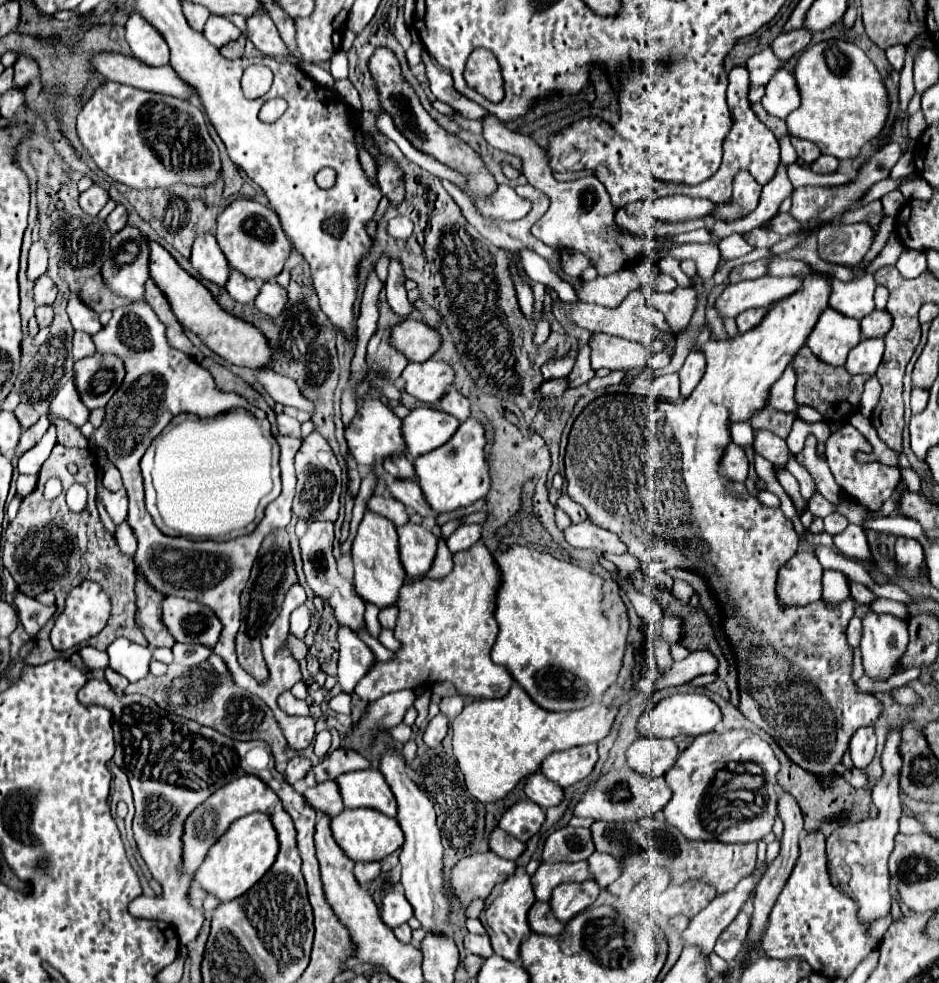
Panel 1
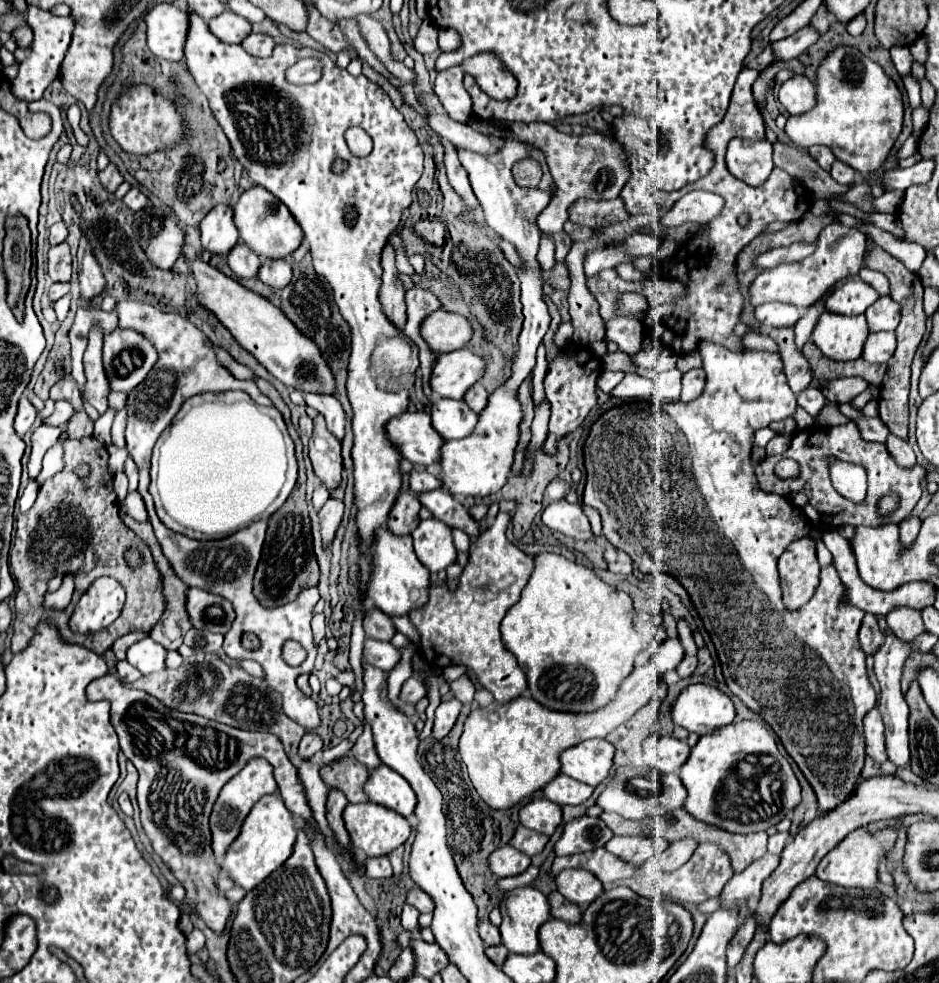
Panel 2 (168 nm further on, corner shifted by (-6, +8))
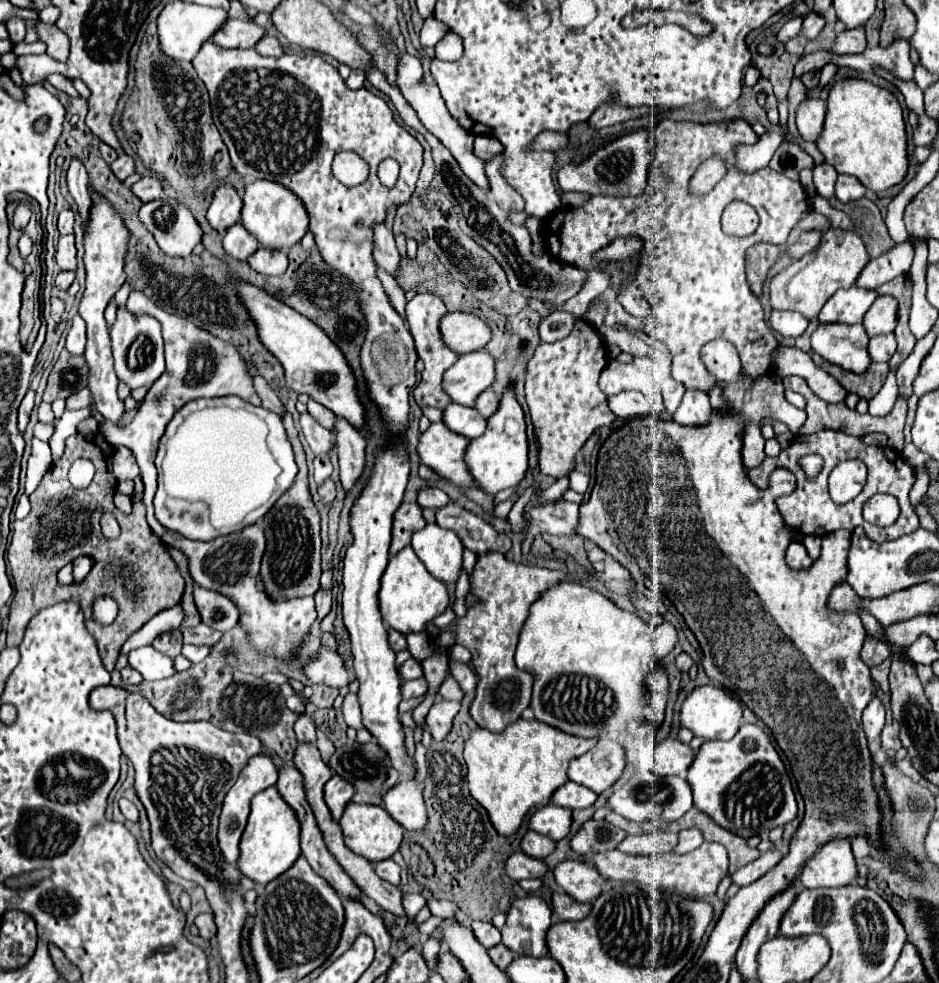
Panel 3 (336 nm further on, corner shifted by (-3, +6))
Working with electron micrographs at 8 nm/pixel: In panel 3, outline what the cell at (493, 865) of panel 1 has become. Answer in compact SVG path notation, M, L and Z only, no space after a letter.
M515 853L513 857L507 859L507 875L515 881L521 879L543 879L545 873L549 871L549 865L541 859L533 859L525 853Z

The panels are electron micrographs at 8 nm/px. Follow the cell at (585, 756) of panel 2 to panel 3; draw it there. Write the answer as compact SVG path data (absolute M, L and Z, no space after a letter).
M599 739L591 751L571 761L569 779L601 795L621 777L625 765L625 749L617 741Z

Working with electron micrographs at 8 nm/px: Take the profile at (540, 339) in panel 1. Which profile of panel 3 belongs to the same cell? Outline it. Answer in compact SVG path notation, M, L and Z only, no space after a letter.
M529 487L521 497L515 502L511 511L508 514L507 521L509 521L511 528L514 532L523 533L525 525L523 523L522 513L525 506L530 502L531 495L533 495L533 487Z

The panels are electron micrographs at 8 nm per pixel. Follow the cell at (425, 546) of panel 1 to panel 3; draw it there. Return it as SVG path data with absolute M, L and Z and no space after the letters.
M437 523L435 525L425 525L419 533L413 533L411 547L417 553L417 557L425 563L427 571L433 577L437 577L443 583L455 583L459 579L461 569L463 569L463 543L453 531L443 529Z

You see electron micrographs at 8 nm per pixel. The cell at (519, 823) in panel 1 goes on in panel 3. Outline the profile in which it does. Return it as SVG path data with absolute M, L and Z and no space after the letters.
M545 805L539 807L531 821L529 821L529 829L551 837L553 841L561 841L563 837L569 835L571 831L571 811L565 807L557 807L557 805Z

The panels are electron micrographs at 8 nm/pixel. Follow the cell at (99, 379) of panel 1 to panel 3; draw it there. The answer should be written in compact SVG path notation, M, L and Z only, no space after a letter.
M119 307L117 321L111 327L111 345L113 345L117 377L125 381L131 389L137 389L141 385L151 385L165 371L161 325L151 315L135 317L131 311L127 311L127 307Z

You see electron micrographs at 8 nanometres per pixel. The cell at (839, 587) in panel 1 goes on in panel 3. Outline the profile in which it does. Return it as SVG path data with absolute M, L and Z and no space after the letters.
M805 535L805 537L803 537L803 545L807 547L807 551L809 551L809 555L811 555L813 559L819 557L819 553L821 553L821 537Z

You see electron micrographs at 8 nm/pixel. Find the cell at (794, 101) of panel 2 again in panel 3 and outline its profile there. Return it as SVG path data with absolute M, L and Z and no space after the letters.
M805 99L797 109L797 129L803 141L817 143L819 133L823 131L825 121L825 101L823 99Z

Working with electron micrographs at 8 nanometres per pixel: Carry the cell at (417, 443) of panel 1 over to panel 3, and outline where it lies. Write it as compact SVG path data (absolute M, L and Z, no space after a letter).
M457 403L449 405L443 411L443 421L451 431L465 435L469 439L481 437L487 429L487 419L483 419L477 409L463 407L463 405L457 405Z

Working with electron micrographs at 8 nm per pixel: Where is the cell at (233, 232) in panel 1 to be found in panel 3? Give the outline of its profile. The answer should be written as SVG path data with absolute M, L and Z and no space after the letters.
M257 179L245 187L241 223L249 233L259 239L261 245L269 249L289 249L291 245L299 243L301 237L307 233L309 217L307 209L303 209L303 201L299 201L299 197L295 197L285 185Z

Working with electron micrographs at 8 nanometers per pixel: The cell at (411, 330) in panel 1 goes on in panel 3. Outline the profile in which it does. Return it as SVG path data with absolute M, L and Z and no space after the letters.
M447 313L441 321L441 335L445 343L459 355L483 349L491 341L489 325L471 313Z

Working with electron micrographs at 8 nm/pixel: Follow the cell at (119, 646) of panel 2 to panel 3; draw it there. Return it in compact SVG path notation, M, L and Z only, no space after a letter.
M175 605L175 607L171 607L171 609L167 609L167 611L159 613L159 615L155 615L143 629L135 631L135 633L129 637L129 641L123 645L123 651L121 651L121 653L127 655L127 653L129 653L131 649L135 649L135 647L149 645L157 635L167 633L167 631L171 631L171 629L179 629L181 621L183 621L183 607L181 607L181 605Z

